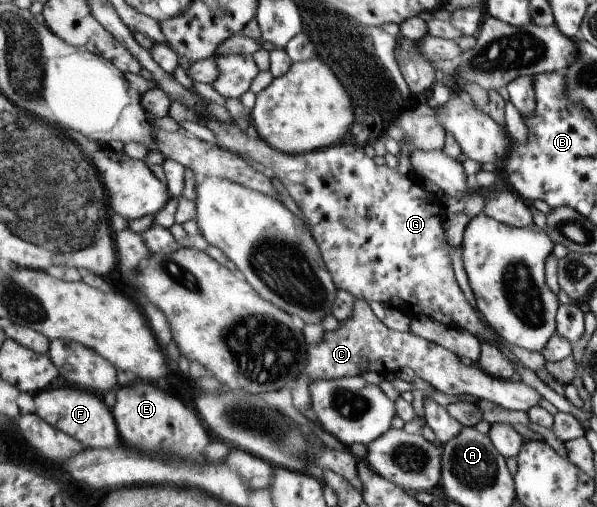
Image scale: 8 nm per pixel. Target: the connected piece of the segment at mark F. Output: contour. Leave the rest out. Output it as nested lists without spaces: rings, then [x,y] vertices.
[[[61,387],[61,389],[48,388],[35,395],[36,411],[43,421],[53,425],[59,431],[69,433],[80,441],[86,449],[119,448],[125,444],[118,429],[118,423],[105,401],[98,393],[87,393],[87,390]]]

